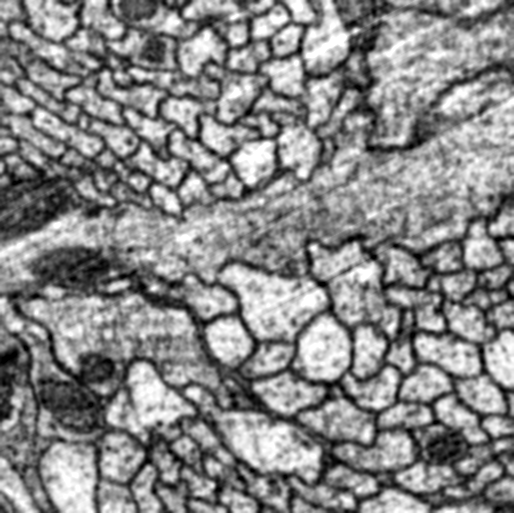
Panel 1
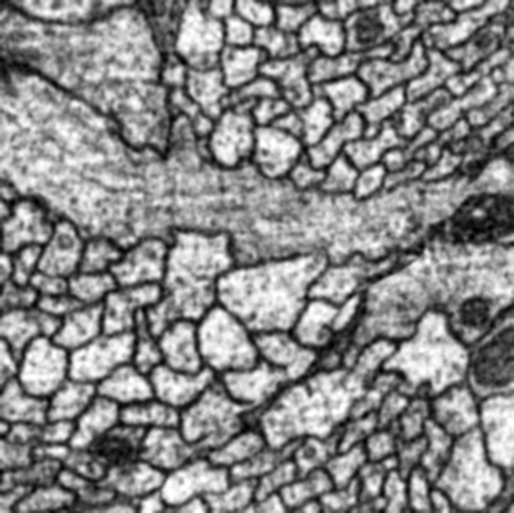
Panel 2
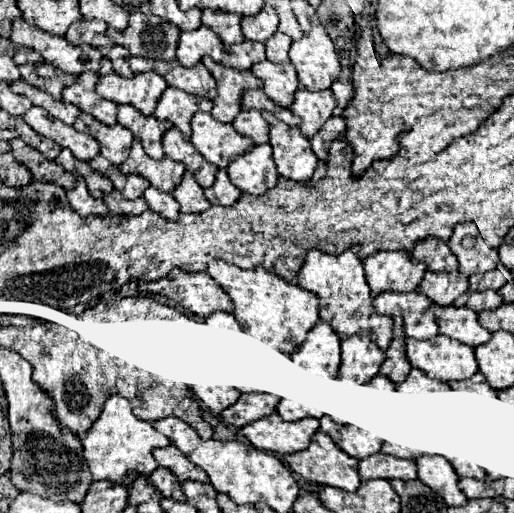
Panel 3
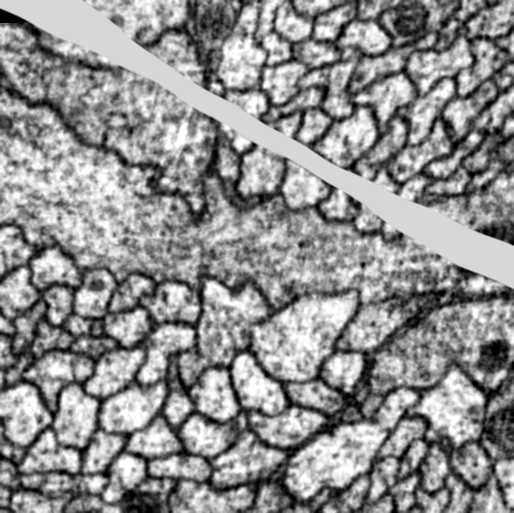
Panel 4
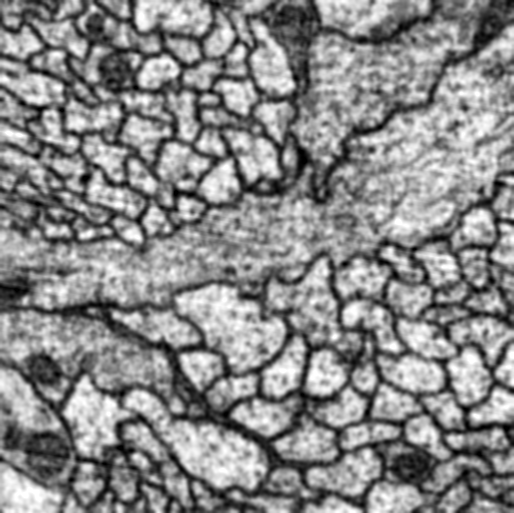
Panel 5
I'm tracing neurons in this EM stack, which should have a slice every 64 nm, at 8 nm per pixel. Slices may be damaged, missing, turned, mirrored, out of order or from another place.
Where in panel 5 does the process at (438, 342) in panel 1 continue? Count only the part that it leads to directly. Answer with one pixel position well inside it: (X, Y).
(407, 373)

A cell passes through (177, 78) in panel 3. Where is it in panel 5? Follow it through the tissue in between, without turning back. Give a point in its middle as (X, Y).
(150, 105)

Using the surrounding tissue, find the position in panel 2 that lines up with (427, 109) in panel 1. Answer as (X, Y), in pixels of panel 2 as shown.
(102, 108)

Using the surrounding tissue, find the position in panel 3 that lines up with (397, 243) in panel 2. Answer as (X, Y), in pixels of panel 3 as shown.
(135, 268)

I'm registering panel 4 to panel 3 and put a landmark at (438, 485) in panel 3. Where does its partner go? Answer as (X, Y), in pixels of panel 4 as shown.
(128, 481)

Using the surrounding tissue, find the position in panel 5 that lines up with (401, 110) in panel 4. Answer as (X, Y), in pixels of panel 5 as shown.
(129, 149)

